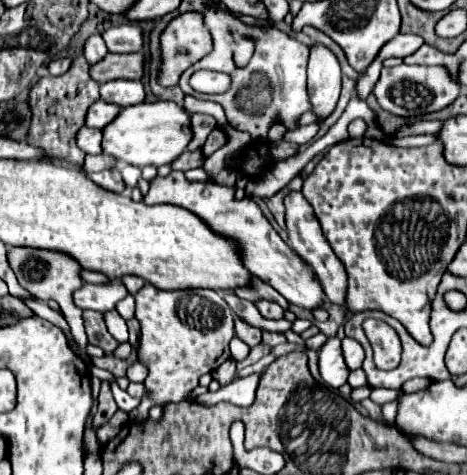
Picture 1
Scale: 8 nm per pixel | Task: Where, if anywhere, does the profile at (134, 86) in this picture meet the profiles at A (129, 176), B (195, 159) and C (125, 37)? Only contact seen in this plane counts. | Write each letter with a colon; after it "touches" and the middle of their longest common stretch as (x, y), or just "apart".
A: apart
B: apart
C: apart

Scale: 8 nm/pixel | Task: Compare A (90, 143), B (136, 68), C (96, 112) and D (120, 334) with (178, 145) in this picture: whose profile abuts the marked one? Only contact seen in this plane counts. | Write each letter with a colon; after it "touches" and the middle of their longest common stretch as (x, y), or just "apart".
A: touches (100, 141)
B: apart
C: touches (113, 120)
D: apart

